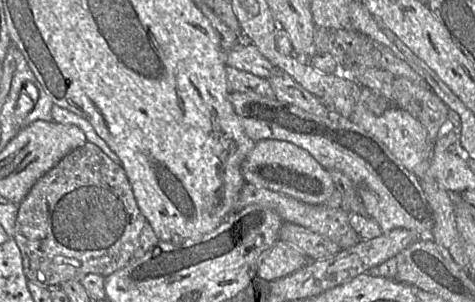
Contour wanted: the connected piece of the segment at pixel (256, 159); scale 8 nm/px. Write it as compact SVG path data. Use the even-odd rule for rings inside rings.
M276 139L255 142L241 164L241 172L245 183L312 205L325 204L337 189L329 170L319 164L309 152L293 143Z

